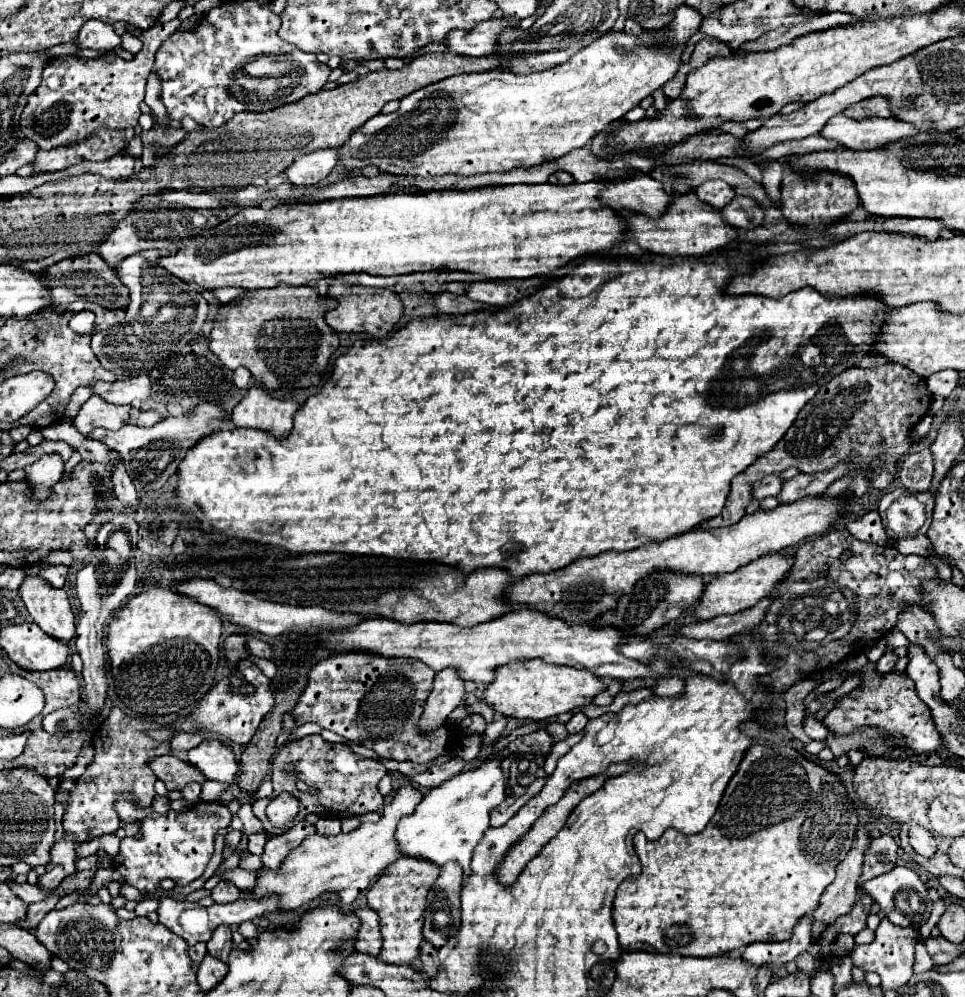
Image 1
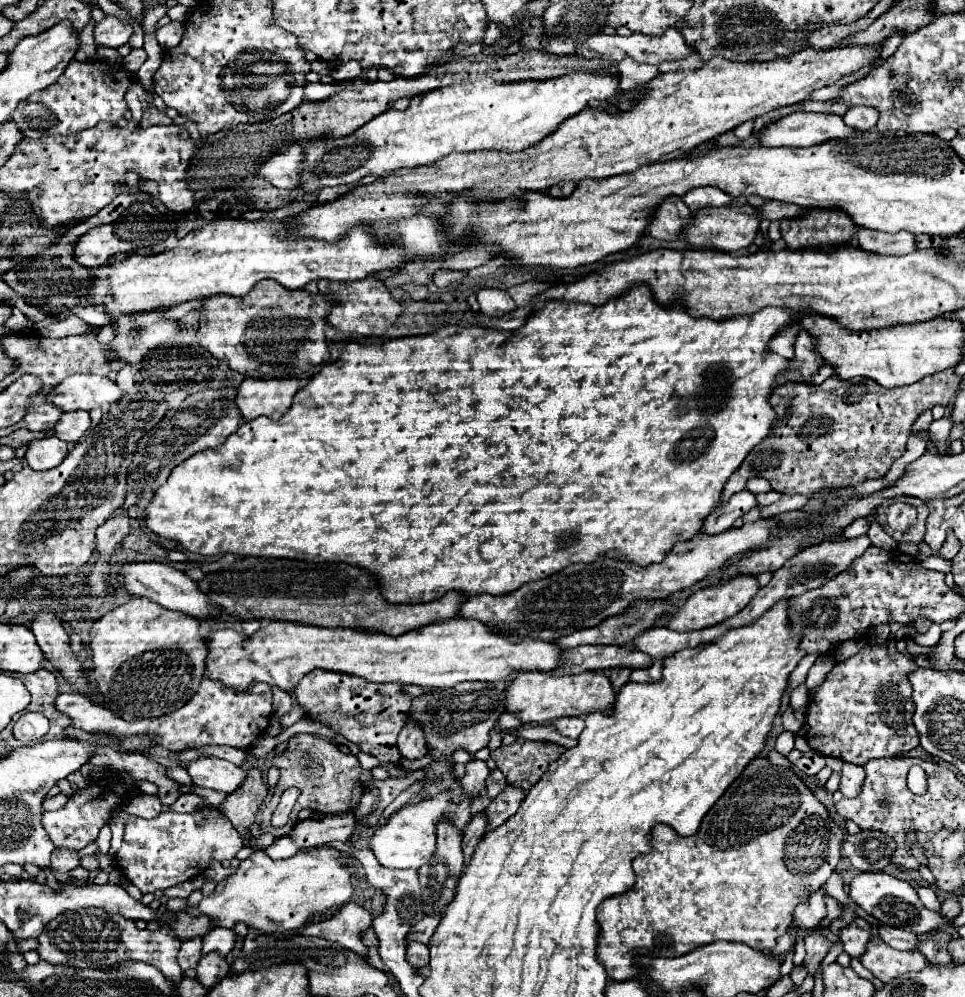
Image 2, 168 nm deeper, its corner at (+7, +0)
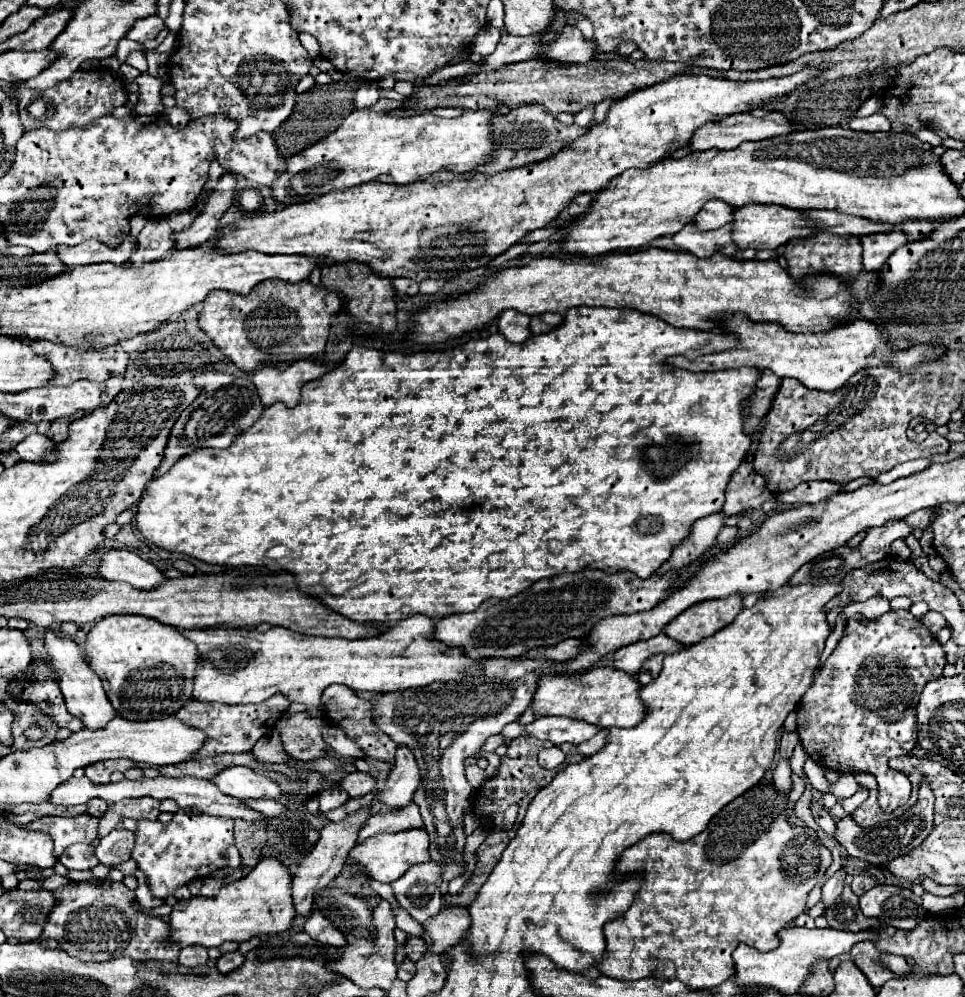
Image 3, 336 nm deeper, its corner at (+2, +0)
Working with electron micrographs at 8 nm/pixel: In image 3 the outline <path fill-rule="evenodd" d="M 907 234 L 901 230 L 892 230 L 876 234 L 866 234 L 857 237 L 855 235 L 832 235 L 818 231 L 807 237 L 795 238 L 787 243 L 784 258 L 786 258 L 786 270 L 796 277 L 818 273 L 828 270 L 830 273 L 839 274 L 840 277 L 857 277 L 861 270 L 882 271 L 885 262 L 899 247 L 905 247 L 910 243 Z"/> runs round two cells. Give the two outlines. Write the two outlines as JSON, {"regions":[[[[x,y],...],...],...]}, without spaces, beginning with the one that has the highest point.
{"regions":[[[[892,230],[859,237],[862,246],[862,265],[864,271],[882,271],[885,262],[899,247],[910,243],[907,234]]],[[[818,231],[807,237],[790,240],[786,247],[784,252],[787,262],[786,270],[796,277],[828,270],[830,273],[839,274],[840,277],[854,278],[861,270],[864,270],[861,241],[855,235],[832,235]]]]}

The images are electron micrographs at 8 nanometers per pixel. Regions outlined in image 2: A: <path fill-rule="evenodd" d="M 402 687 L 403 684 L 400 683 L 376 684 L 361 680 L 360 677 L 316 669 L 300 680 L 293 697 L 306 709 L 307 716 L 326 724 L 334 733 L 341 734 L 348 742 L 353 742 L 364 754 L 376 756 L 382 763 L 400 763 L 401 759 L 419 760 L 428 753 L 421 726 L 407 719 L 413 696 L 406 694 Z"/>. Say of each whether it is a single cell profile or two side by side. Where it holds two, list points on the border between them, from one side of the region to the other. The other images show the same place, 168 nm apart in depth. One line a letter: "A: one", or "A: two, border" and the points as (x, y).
A: two, border (408, 720), (397, 734), (395, 742), (395, 747), (401, 758)

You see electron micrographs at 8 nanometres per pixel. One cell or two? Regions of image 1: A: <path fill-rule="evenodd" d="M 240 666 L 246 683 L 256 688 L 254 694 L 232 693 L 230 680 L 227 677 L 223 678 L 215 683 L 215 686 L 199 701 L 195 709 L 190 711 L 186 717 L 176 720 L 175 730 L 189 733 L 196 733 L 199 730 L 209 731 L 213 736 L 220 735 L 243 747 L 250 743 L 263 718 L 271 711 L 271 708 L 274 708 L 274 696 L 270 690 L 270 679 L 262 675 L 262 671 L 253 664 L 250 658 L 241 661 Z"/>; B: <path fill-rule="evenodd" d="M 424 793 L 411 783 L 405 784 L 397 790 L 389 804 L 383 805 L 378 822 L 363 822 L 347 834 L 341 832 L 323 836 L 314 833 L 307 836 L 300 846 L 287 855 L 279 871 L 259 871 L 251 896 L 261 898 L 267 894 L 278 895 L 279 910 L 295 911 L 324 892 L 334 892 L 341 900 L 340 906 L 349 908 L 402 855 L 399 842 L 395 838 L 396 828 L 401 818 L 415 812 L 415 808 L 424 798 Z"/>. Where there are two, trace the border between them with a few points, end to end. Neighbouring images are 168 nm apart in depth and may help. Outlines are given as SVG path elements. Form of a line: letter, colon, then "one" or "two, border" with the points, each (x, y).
A: one
B: one

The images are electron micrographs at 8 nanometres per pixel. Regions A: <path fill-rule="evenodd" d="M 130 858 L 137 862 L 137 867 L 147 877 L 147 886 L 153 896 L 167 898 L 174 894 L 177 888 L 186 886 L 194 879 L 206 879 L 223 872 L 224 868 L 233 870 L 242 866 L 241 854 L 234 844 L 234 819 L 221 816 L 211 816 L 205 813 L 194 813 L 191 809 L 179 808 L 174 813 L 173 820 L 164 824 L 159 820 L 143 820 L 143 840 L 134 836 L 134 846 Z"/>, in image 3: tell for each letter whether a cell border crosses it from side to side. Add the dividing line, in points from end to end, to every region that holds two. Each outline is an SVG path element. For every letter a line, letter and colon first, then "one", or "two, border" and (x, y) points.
A: one

